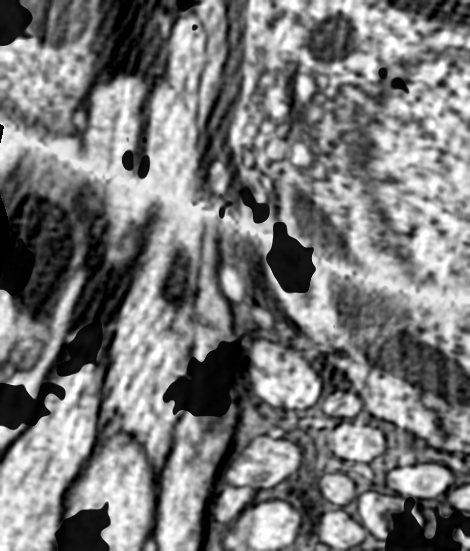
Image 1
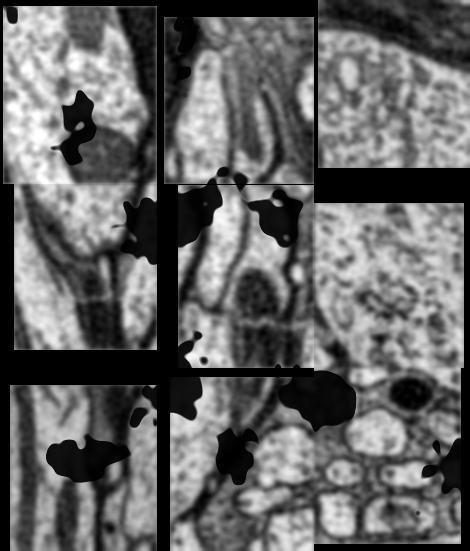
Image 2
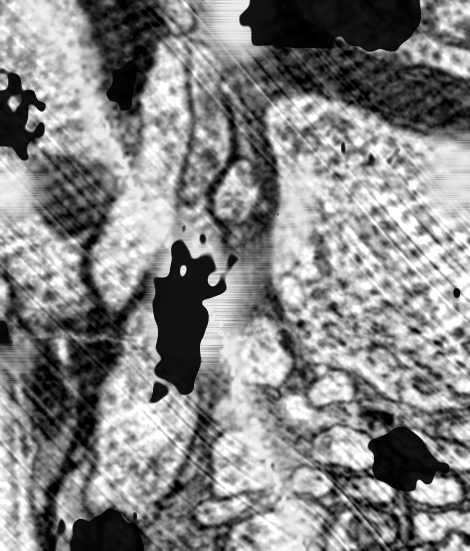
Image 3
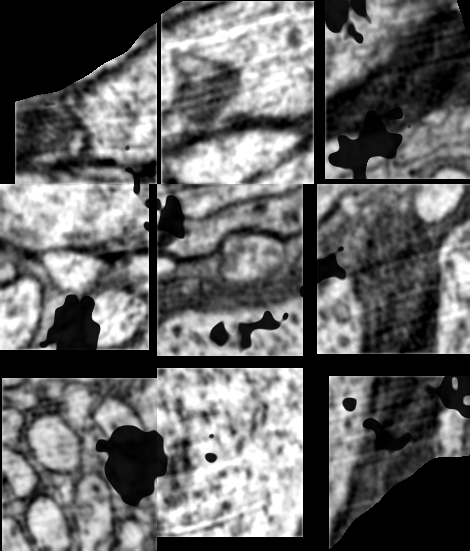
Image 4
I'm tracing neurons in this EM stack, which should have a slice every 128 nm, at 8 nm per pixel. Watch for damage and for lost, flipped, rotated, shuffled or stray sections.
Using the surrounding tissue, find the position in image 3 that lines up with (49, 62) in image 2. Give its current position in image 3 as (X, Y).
(30, 84)

